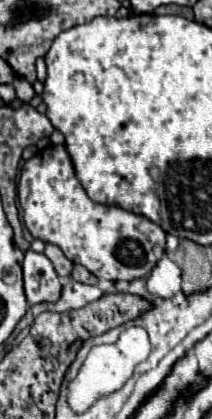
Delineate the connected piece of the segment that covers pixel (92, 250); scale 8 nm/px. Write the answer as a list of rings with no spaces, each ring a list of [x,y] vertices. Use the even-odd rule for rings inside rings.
[[[48,146],[24,162],[18,180],[18,200],[24,210],[24,224],[32,236],[60,246],[68,260],[86,266],[96,278],[110,282],[146,278],[164,254],[166,232],[156,222],[132,210],[88,198],[64,146]]]

